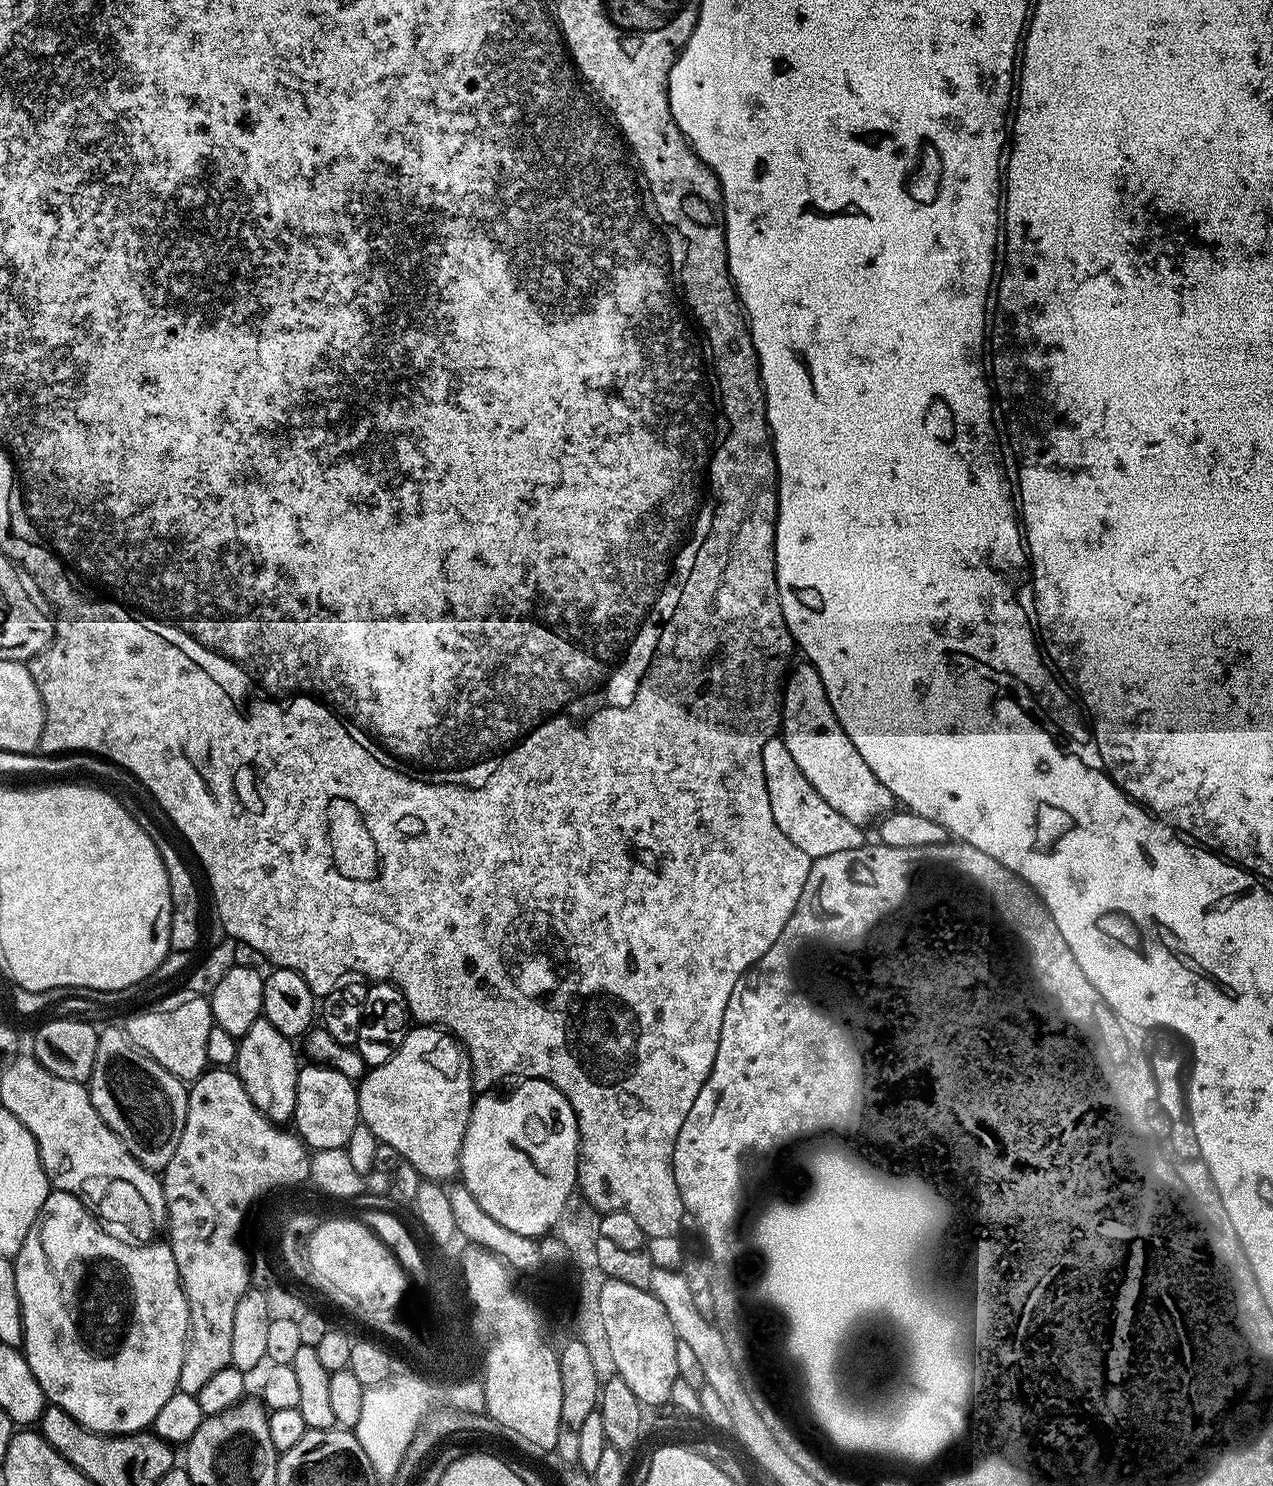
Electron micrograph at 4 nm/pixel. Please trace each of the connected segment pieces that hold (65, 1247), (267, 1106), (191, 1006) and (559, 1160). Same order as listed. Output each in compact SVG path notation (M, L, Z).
M49 1191L46 1202L36 1216L36 1221L26 1234L26 1242L22 1242L22 1250L18 1250L14 1258L20 1313L24 1323L22 1351L38 1386L42 1386L44 1399L49 1405L62 1409L67 1416L71 1416L80 1427L87 1428L89 1432L135 1434L151 1429L154 1418L158 1418L158 1410L166 1406L166 1402L180 1387L180 1371L188 1343L188 1303L182 1290L172 1248L167 1242L144 1242L139 1246L135 1243L123 1244L118 1237L103 1232L100 1227L102 1227L101 1221L85 1208L77 1196L69 1192Z
M263 1018L254 1022L254 1026L250 1026L250 1030L246 1030L246 1034L239 1037L236 1045L236 1063L234 1071L240 1077L242 1086L246 1086L246 1094L250 1094L250 1102L254 1102L254 1106L273 1124L281 1126L287 1125L292 1120L294 1114L294 1106L296 1105L296 1091L298 1090L298 1074L300 1073L301 1061L296 1061L296 1052L298 1056L298 1048L296 1048L289 1037L284 1036L278 1030L274 1030L274 1026L270 1026L270 1022Z
M198 995L188 999L192 1000L182 1001L177 1008L160 1008L157 1012L136 1012L122 1024L128 1041L136 1049L185 1082L196 1080L209 1067L206 1058L206 1038L214 1027L211 999Z
M521 1079L517 1088L509 1090L505 1096L488 1096L492 1094L480 1094L472 1101L472 1113L468 1115L468 1125L462 1138L462 1150L460 1151L460 1170L458 1173L462 1185L473 1195L475 1202L494 1220L508 1230L516 1234L532 1237L543 1237L551 1233L557 1223L561 1221L560 1214L568 1202L568 1195L574 1192L576 1183L576 1161L580 1146L580 1131L576 1125L576 1115L570 1106L570 1102L550 1082L545 1080Z

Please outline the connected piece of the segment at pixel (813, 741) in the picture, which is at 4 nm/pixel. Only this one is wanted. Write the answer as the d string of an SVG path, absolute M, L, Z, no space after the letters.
M807 662L798 664L784 681L780 726L786 747L794 762L798 762L798 770L810 778L810 786L814 786L814 790L818 790L842 818L850 818L850 822L861 826L868 826L871 820L879 821L897 807L896 797L878 782L878 778L874 778L874 770L866 766L866 758L858 754L858 746L854 746L846 730L842 730L834 706L830 706L830 698L826 698L826 686L822 686L818 670Z

